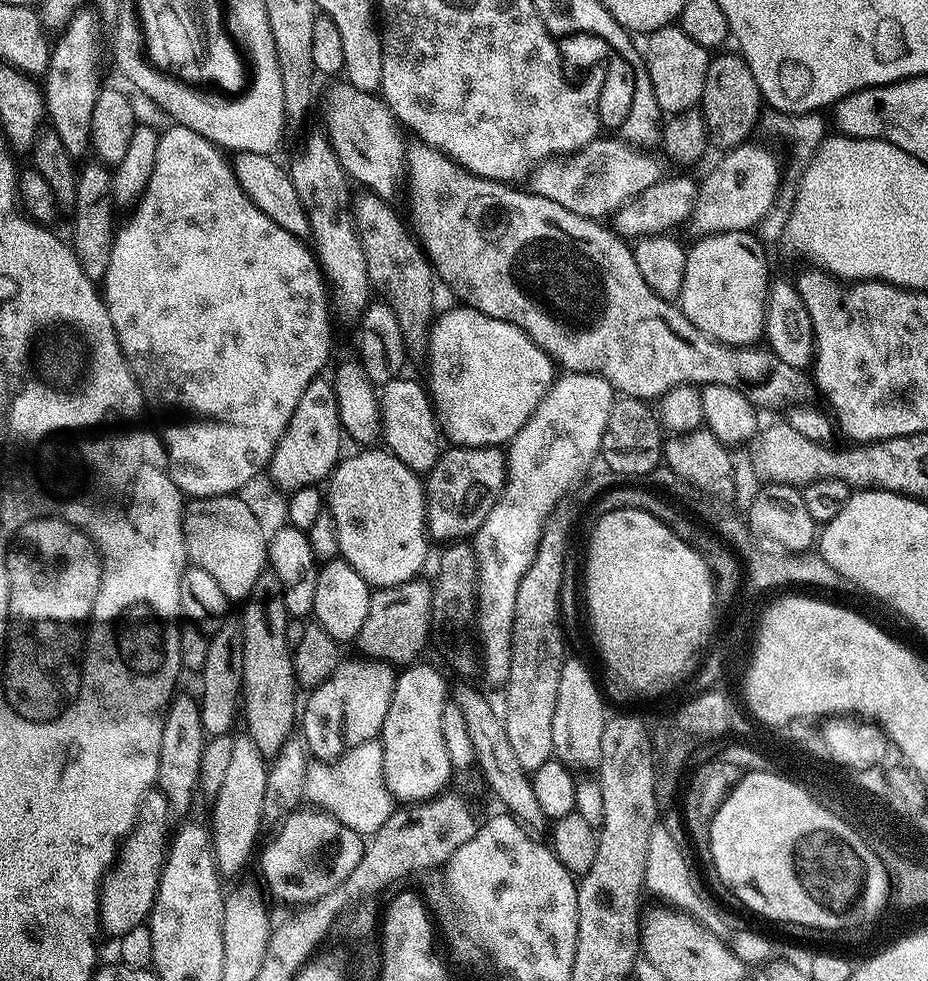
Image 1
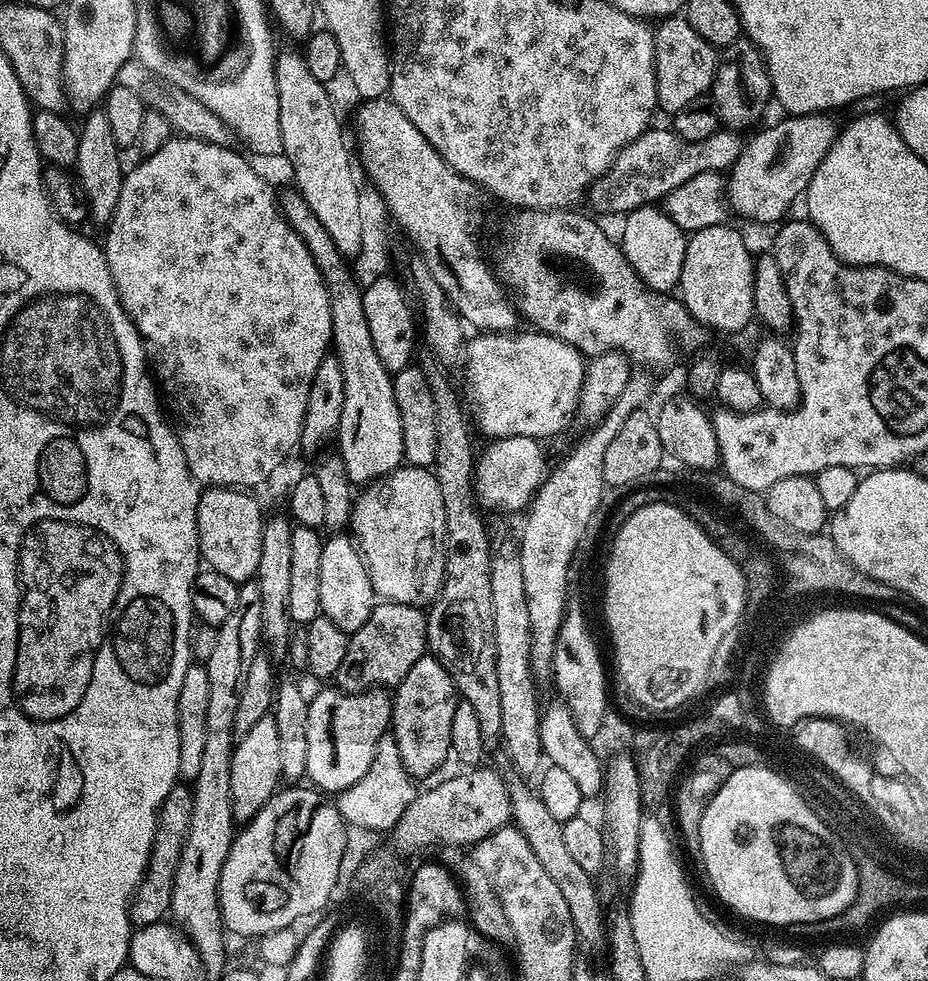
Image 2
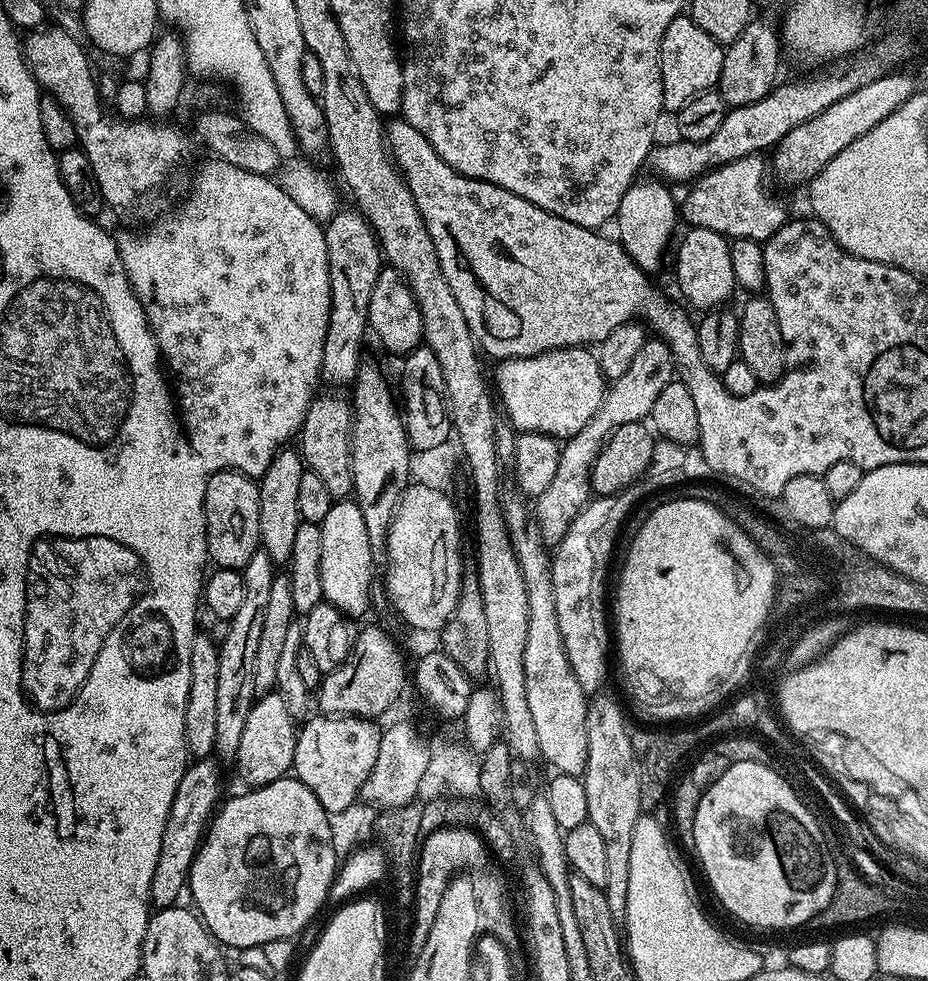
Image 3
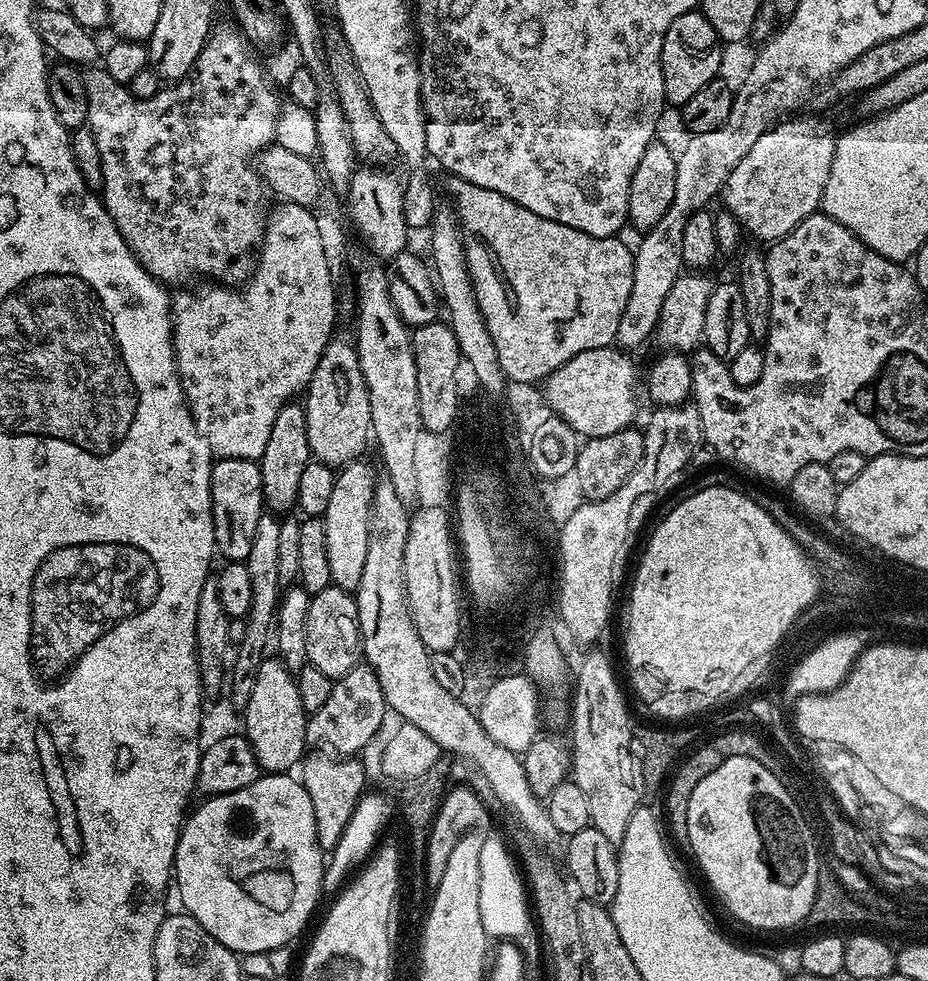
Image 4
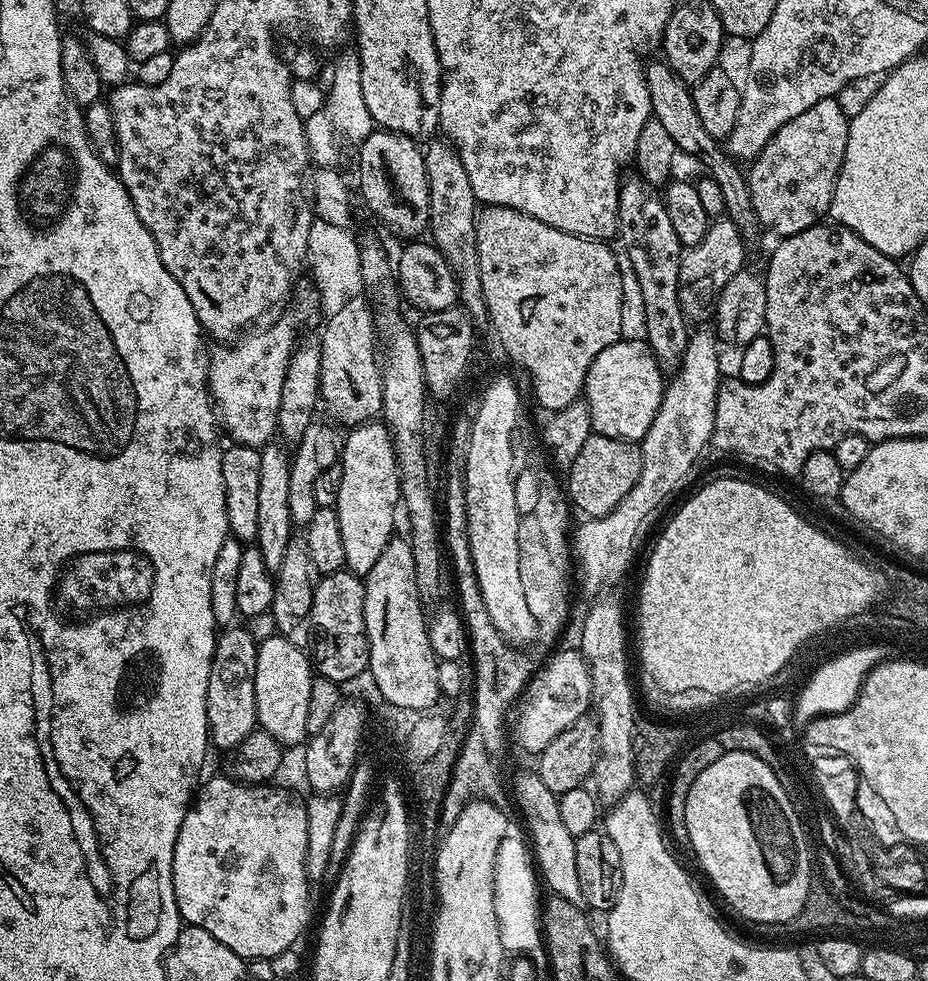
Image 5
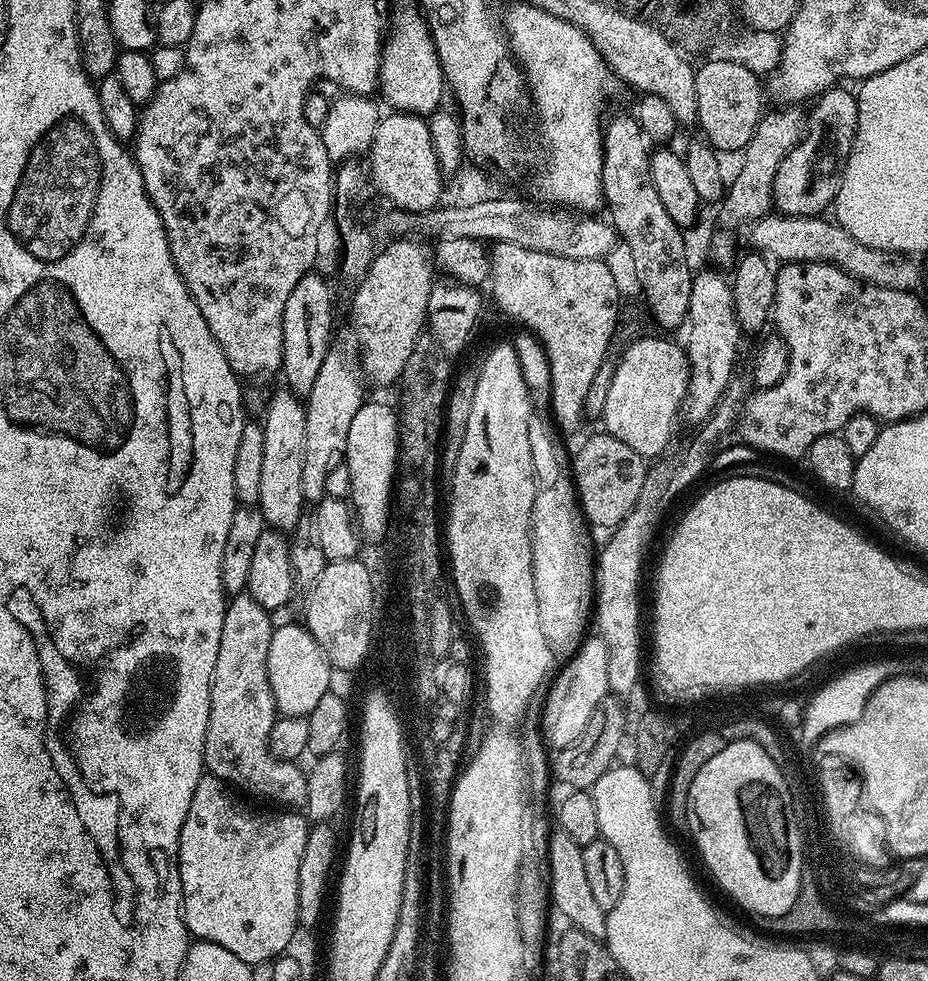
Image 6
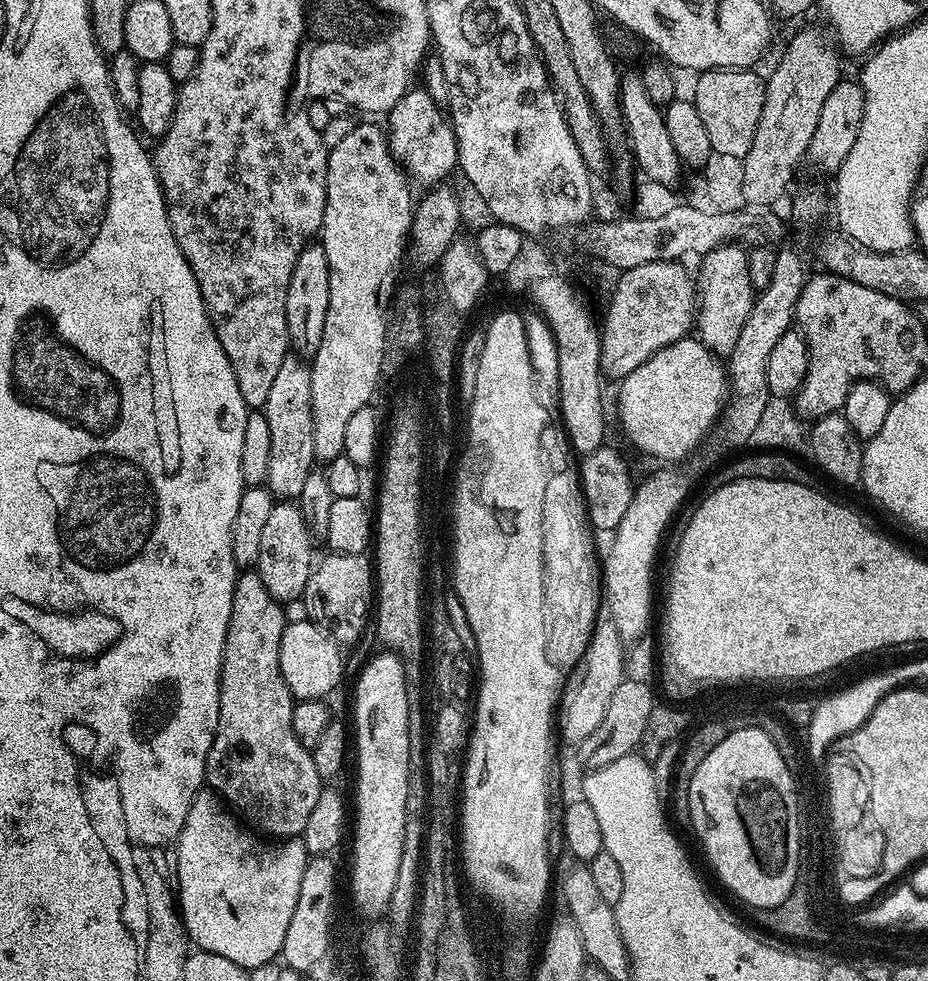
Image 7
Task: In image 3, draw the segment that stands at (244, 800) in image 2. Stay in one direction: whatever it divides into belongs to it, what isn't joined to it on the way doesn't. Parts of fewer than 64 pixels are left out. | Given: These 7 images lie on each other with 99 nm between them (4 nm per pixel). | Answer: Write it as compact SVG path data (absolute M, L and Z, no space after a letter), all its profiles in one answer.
M273 690L253 703L234 761L234 767L240 771L249 789L261 788L275 780L285 779L292 772L297 735L297 721L290 710L286 710L286 702L282 702L279 692Z

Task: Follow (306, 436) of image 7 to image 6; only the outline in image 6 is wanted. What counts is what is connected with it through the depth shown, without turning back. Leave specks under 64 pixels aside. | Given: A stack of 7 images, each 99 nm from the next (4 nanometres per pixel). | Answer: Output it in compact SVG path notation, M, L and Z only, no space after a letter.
M291 388L280 389L268 400L268 409L264 412L262 478L258 489L258 505L269 529L285 534L306 514L306 501L302 494L302 453L306 450L306 410L305 401Z

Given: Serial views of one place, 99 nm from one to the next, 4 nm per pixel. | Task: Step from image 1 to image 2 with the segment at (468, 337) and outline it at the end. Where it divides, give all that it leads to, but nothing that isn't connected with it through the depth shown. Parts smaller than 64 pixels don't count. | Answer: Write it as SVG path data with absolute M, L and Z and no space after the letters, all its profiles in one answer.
M485 332L476 334L466 344L466 359L462 365L464 384L468 387L468 396L472 399L470 416L475 427L492 440L514 438L515 436L533 436L543 441L544 436L556 436L577 415L580 403L580 391L584 381L585 357L574 346L562 342L544 332Z

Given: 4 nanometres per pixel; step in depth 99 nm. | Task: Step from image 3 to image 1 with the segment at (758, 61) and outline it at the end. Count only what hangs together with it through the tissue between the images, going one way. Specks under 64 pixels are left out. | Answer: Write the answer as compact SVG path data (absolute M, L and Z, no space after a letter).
M721 51L713 55L706 70L706 86L702 90L699 109L704 114L708 130L708 143L713 149L727 150L749 143L752 131L757 130L762 117L762 97L750 66L739 51Z

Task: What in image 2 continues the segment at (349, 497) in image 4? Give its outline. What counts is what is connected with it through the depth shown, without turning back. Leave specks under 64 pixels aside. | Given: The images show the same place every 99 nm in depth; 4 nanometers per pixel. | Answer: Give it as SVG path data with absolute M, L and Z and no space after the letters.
M332 534L322 546L320 583L320 611L330 618L338 630L349 634L357 632L366 618L374 611L378 597L370 582L370 574L364 565L364 557L356 546L356 541L348 534Z

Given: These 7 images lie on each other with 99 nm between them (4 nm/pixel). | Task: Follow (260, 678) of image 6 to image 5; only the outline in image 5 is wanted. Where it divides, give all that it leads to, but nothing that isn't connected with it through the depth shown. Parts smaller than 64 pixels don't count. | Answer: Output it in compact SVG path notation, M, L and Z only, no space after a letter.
M228 626L217 635L216 649L212 655L210 666L210 678L206 686L206 714L208 715L208 731L210 744L213 749L224 748L231 750L238 747L242 738L246 738L251 732L257 731L256 703L254 702L254 674L256 673L257 637L252 637L244 628Z

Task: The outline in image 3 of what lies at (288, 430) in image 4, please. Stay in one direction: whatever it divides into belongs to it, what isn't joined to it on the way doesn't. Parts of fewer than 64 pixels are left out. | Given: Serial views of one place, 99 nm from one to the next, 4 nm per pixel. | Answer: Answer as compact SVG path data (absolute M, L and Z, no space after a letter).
M285 446L272 459L270 466L258 477L260 497L258 498L258 526L260 527L260 548L268 553L272 563L287 565L294 550L294 538L302 523L298 514L298 482L306 471L304 460L295 447Z

